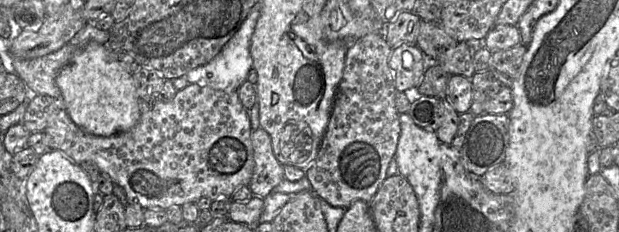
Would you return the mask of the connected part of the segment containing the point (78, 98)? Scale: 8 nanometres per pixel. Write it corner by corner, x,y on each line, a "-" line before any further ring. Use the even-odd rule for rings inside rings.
92,41
79,47
70,62
56,77
65,108
72,121
84,131
97,136
112,136
132,129
140,119
139,98
137,97
132,74
127,72
118,58
113,58
103,44

